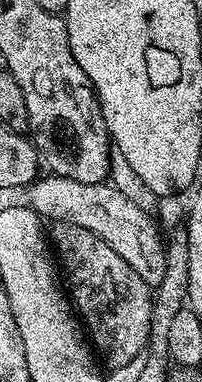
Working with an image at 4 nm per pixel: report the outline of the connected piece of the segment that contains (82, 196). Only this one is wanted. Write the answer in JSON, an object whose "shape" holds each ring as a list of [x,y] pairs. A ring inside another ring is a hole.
{"shape":[[[44,174],[26,188],[26,202],[31,210],[36,211],[44,220],[51,219],[55,223],[72,223],[81,229],[89,229],[117,257],[122,257],[128,265],[133,265],[137,277],[145,281],[152,289],[164,280],[166,271],[166,246],[164,236],[155,228],[154,218],[145,209],[129,201],[125,194],[115,186],[101,183],[82,183],[69,181],[69,177]]]}

